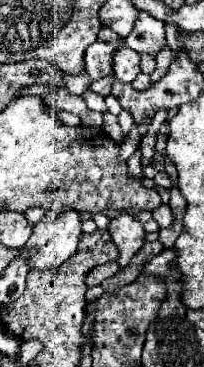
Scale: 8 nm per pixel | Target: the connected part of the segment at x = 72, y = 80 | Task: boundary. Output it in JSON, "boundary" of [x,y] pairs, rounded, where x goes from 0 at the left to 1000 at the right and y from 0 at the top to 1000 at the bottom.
{"boundary":[[[426,199],[407,204],[319,204],[319,232],[328,232],[328,248],[358,253],[358,259],[397,259],[417,253],[417,243],[446,232],[446,210],[426,210]]]}

